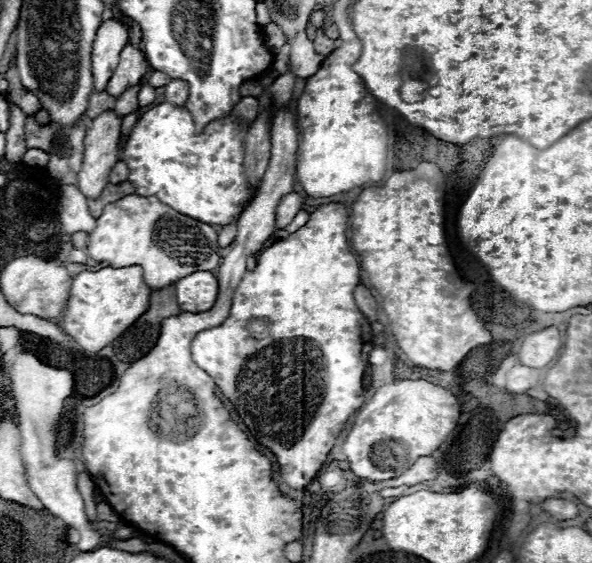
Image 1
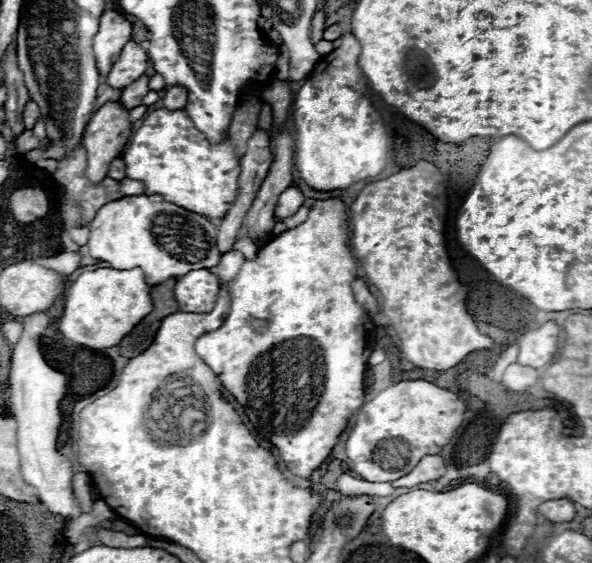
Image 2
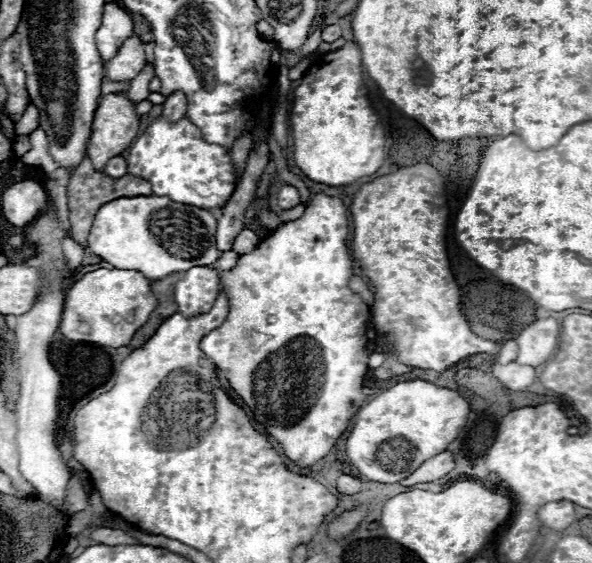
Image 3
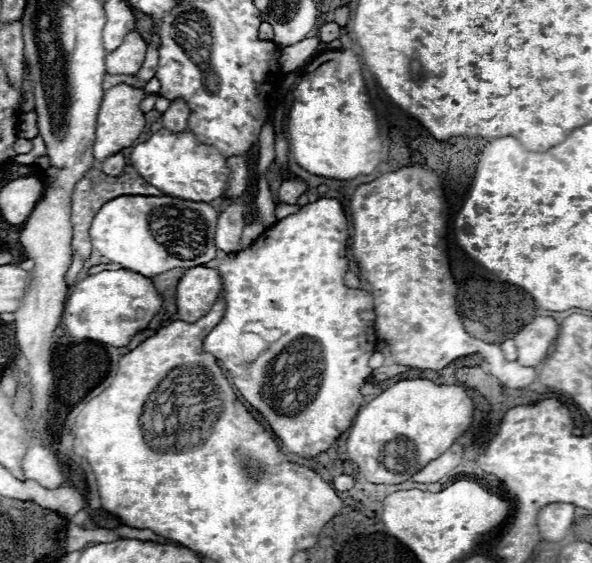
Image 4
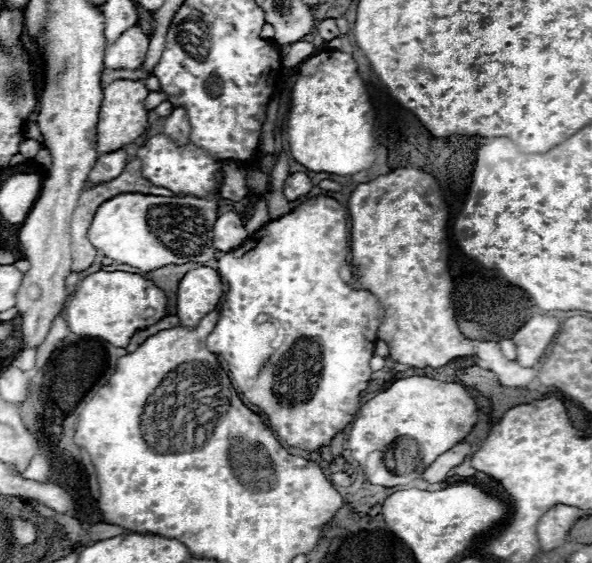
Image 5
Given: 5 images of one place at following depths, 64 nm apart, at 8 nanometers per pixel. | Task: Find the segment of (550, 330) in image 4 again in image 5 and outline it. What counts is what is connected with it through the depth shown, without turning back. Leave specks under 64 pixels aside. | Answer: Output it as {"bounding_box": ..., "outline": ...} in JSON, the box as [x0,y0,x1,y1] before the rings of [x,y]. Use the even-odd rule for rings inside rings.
{"bounding_box":[512,314,560,366],"outline":[[[544,314],[532,316],[512,338],[518,350],[516,362],[522,366],[534,366],[544,356],[558,330],[560,322],[556,318]]]}

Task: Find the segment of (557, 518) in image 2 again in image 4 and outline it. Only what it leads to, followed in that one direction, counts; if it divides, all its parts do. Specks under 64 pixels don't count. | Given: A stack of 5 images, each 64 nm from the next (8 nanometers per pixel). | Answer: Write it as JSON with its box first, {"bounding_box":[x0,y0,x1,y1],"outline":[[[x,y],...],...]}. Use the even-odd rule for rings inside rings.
{"bounding_box":[538,504,576,542],"outline":[[[548,504],[538,512],[538,530],[544,540],[558,542],[566,538],[570,526],[576,522],[576,506],[574,504]]]}

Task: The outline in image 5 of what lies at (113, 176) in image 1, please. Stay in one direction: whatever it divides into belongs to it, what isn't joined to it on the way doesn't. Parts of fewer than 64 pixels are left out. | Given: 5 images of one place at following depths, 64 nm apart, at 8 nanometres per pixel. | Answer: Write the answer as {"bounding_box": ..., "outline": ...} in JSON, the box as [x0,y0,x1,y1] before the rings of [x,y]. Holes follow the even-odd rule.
{"bounding_box":[88,148,126,184],"outline":[[[120,148],[116,152],[110,152],[110,154],[102,154],[96,160],[96,166],[90,172],[90,176],[88,176],[88,182],[90,184],[98,184],[98,182],[104,182],[104,180],[112,180],[112,178],[116,178],[122,172],[124,166],[126,166],[124,148]]]}

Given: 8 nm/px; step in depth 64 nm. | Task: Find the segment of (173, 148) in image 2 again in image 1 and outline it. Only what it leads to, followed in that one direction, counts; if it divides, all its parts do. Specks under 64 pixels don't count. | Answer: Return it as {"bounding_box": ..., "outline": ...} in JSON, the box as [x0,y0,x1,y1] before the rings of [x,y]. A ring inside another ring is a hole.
{"bounding_box":[122,102,252,226],"outline":[[[160,102],[158,106],[144,112],[138,118],[136,126],[132,128],[128,136],[128,144],[122,152],[122,160],[128,164],[128,170],[130,170],[128,182],[134,186],[134,194],[136,196],[158,196],[160,202],[168,204],[180,214],[186,214],[210,226],[226,226],[234,222],[236,216],[242,214],[242,210],[246,208],[252,192],[250,192],[250,184],[244,174],[244,152],[246,152],[248,126],[236,126],[234,132],[238,136],[224,136],[228,134],[228,130],[224,130],[222,126],[226,126],[228,122],[232,124],[234,116],[230,114],[230,118],[232,120],[228,120],[226,116],[224,122],[214,120],[204,126],[204,132],[196,132],[192,114],[184,106]]]}

